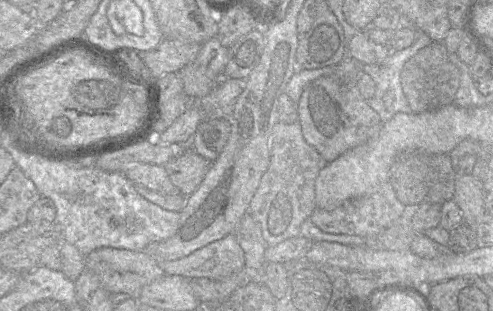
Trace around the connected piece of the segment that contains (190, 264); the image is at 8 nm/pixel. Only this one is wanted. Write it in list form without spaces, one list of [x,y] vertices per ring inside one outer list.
[[[234,232],[183,258],[161,261],[164,275],[188,279],[210,278],[222,281],[245,268],[245,254]]]

